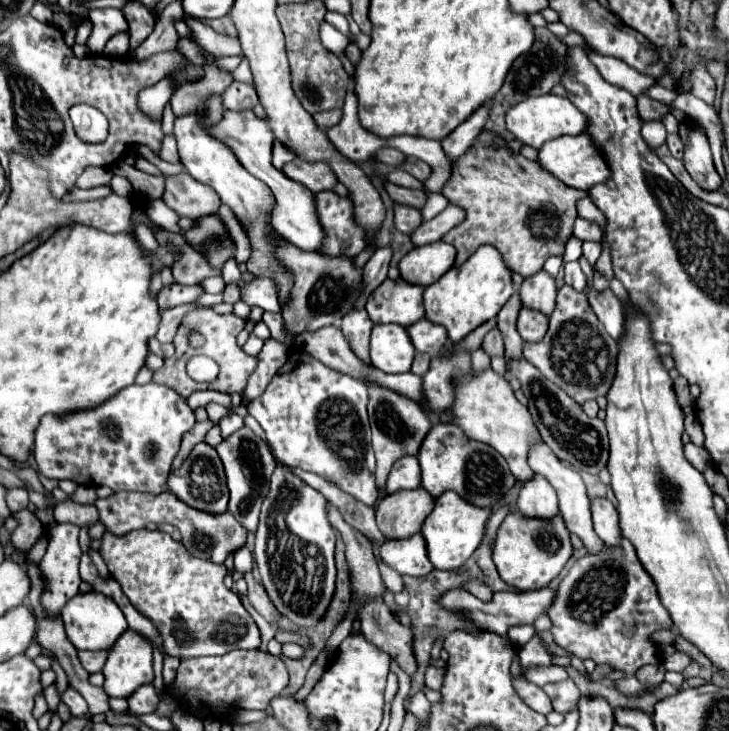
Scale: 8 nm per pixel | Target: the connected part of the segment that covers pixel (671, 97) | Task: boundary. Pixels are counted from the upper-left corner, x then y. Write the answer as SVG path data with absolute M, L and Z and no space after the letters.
M653 85L653 87L647 91L647 95L649 95L651 99L659 101L659 103L665 103L667 107L671 107L673 101L675 101L675 97L677 97L675 91L669 91L669 89L661 87L661 85Z

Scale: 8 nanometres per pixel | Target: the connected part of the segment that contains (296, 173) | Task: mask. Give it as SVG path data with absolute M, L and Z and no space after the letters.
M293 159L287 165L283 165L281 169L289 179L305 185L311 193L321 193L321 191L329 191L335 187L337 179L333 177L329 165L323 163L307 163L307 161L299 161Z

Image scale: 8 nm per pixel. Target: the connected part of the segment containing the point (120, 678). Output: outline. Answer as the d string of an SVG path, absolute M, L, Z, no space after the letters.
M127 629L109 649L103 667L103 689L109 697L127 699L137 687L153 681L153 651L147 639Z

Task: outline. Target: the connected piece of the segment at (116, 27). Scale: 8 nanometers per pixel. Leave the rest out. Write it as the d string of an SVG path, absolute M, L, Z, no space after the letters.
M111 7L109 9L93 9L93 11L89 11L89 19L93 23L93 33L91 33L87 45L89 45L91 53L97 53L97 55L103 53L105 43L113 35L127 31L127 21L119 9L111 9Z

